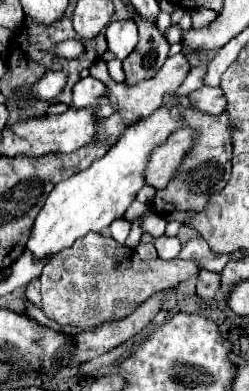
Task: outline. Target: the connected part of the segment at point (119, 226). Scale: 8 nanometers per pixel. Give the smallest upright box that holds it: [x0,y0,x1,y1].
[110,218,132,244]

